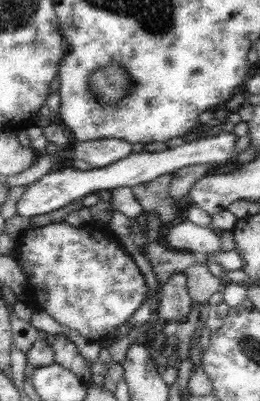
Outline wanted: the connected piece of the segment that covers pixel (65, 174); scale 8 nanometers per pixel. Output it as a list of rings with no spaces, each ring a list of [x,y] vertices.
[[[219,130],[216,134],[201,137],[176,147],[169,147],[163,151],[133,152],[129,156],[101,168],[93,167],[91,170],[80,171],[71,166],[63,166],[58,171],[49,170],[39,180],[27,186],[16,204],[16,214],[27,222],[37,214],[59,210],[73,200],[79,200],[79,198],[84,198],[88,194],[97,193],[100,190],[116,189],[119,186],[134,187],[149,182],[158,176],[172,173],[181,167],[197,164],[209,164],[211,167],[217,167],[231,163],[236,160],[238,155],[237,138],[238,136],[235,133]]]

